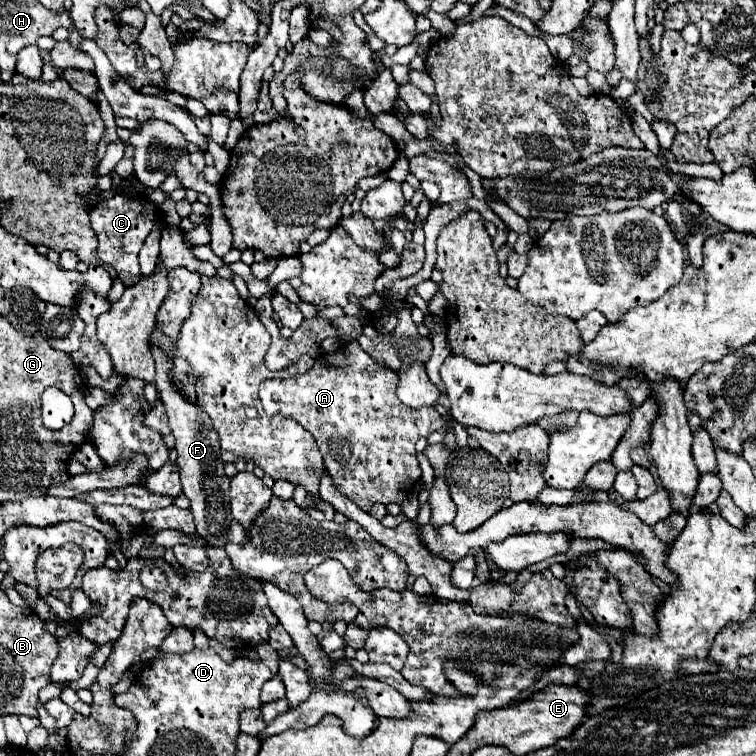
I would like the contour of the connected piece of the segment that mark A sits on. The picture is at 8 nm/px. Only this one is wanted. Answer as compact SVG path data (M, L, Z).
M357 340L349 344L341 344L335 354L319 354L315 358L315 364L309 372L303 372L301 376L289 376L289 378L275 378L265 380L259 388L259 396L265 408L265 414L281 414L299 420L313 438L317 440L317 446L327 472L333 476L335 486L349 496L359 508L369 512L369 508L375 502L381 504L401 504L407 496L407 490L419 482L421 468L415 456L415 442L419 436L429 436L431 432L439 430L439 426L445 426L443 416L433 408L407 408L401 404L401 400L395 394L397 390L397 374L385 366L379 366L361 346Z

